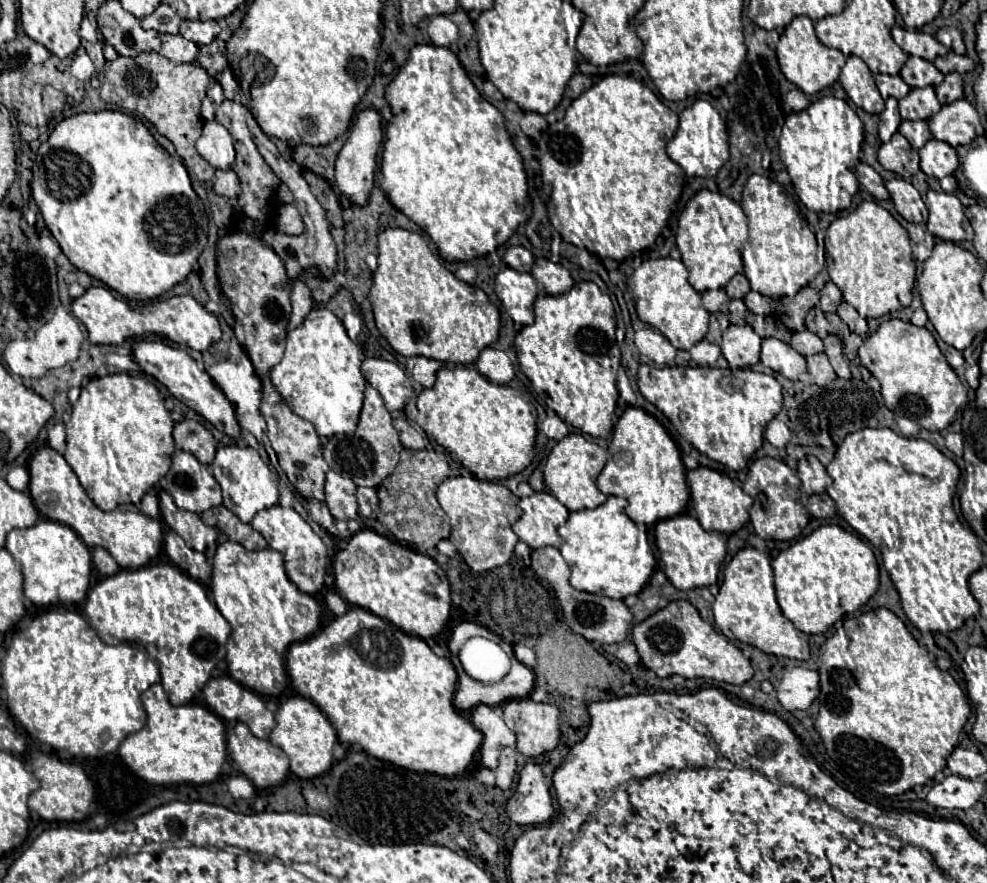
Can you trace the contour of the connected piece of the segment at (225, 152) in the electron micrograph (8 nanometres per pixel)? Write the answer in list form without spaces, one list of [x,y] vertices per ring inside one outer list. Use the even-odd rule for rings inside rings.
[[[218,121],[204,125],[202,137],[196,141],[196,149],[214,169],[226,171],[234,165],[234,139]]]

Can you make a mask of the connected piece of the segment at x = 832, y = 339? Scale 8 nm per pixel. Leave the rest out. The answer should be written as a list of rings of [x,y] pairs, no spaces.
[[[828,335],[828,337],[824,339],[824,347],[826,347],[824,353],[828,355],[828,359],[830,359],[836,375],[842,377],[842,379],[850,379],[850,377],[852,377],[852,375],[850,375],[850,367],[848,367],[848,363],[846,363],[844,355],[842,355],[842,341],[840,341],[836,335]]]

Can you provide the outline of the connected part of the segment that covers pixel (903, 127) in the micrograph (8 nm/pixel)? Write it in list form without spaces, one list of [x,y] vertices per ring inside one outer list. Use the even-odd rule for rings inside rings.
[[[902,121],[898,131],[908,139],[908,143],[914,149],[920,149],[926,141],[932,139],[932,133],[930,133],[926,121]]]

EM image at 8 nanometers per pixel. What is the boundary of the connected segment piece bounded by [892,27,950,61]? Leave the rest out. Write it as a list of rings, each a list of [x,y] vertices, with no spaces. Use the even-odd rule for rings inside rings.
[[[894,27],[892,37],[908,55],[916,55],[916,57],[922,57],[926,61],[934,61],[938,55],[946,55],[950,51],[948,47],[938,43],[932,35],[926,35],[922,31],[912,33],[912,31],[906,31],[902,27]]]

